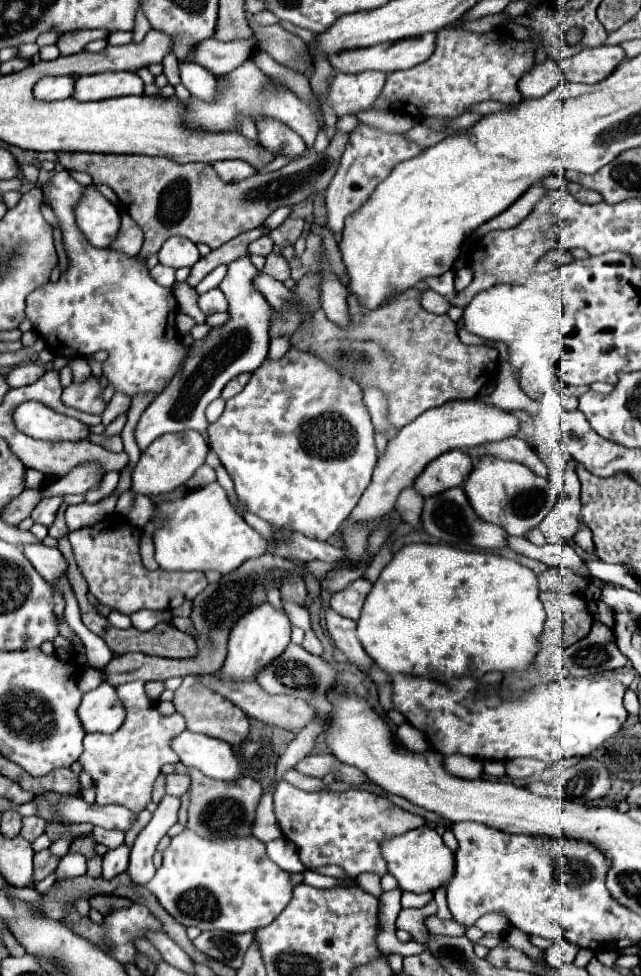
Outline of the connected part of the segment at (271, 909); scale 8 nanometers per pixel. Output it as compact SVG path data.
M183 830L171 838L169 848L163 852L163 864L157 874L145 884L145 888L157 896L161 906L183 926L197 926L199 930L225 930L225 932L255 932L267 926L291 900L293 884L291 876L273 864L265 852L265 844L255 836L231 838L231 840L205 840L191 830Z

